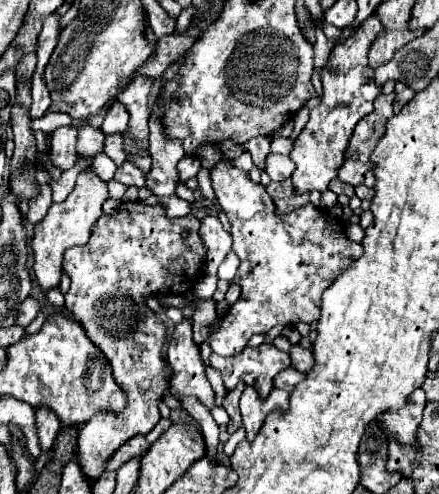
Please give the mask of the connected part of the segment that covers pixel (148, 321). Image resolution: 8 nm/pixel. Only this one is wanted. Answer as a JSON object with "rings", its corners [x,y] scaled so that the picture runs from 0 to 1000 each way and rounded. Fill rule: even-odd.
{"rings":[[[310,405],[310,409],[278,409],[273,417],[269,417],[269,425],[260,429],[260,433],[232,433],[223,445],[219,445],[219,453],[214,453],[214,470],[210,470],[210,478],[205,478],[205,486],[191,494],[191,498],[169,498],[169,502],[159,502],[150,514],[146,514],[146,551],[159,559],[159,567],[164,567],[164,575],[159,575],[159,587],[150,591],[150,628],[169,640],[169,648],[173,652],[182,652],[182,660],[191,664],[191,672],[196,672],[196,680],[210,688],[210,696],[219,700],[219,704],[228,704],[228,713],[246,725],[246,733],[255,737],[255,749],[260,749],[260,769],[264,769],[264,777],[287,794],[287,802],[292,802],[292,818],[287,818],[287,826],[273,834],[273,838],[223,838],[223,842],[214,842],[205,854],[196,854],[187,866],[182,866],[182,883],[178,883],[178,911],[182,911],[182,943],[191,947],[191,955],[205,964],[205,968],[223,968],[232,955],[237,955],[237,939],[241,939],[241,931],[260,919],[260,911],[264,907],[273,907],[287,891],[296,891],[301,883],[310,883],[310,879],[337,879],[355,858],[360,858],[360,850],[364,850],[364,814],[369,814],[369,806],[374,806],[374,798],[383,794],[383,781],[387,781],[387,741],[383,741],[383,733],[378,733],[378,725],[374,725],[374,696],[378,696],[378,660],[355,644],[355,636],[333,619],[333,603],[342,603],[342,599],[405,599],[405,595],[424,595],[424,591],[433,591],[442,579],[446,579],[446,571],[456,571],[460,563],[465,563],[465,538],[469,538],[469,498],[460,494],[460,482],[456,482],[456,474],[451,474],[451,462],[456,462],[456,445],[442,437],[442,433],[428,433],[428,437],[419,437],[419,441],[383,441],[378,437],[378,421],[369,417],[369,413],[355,413],[355,417],[337,417],[337,413],[323,413],[319,405]],[[415,466],[433,466],[433,478],[428,482],[415,482]]]}

